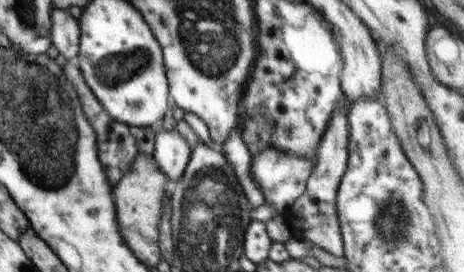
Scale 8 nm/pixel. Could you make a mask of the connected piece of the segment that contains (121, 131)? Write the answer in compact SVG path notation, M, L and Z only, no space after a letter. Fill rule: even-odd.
M59 58L64 74L66 74L69 83L74 86L74 90L77 92L81 107L84 109L85 117L89 120L89 123L96 133L99 161L102 163L104 172L106 172L108 184L110 184L110 188L114 191L116 184L120 183L120 178L124 176L124 173L132 170L131 166L140 153L137 141L130 133L128 125L112 125L112 119L110 119L109 114L104 110L103 105L97 101L97 98L89 89L88 85L84 83L84 79L82 79L82 75L80 75L81 71L79 67L69 65L64 60L63 58Z

